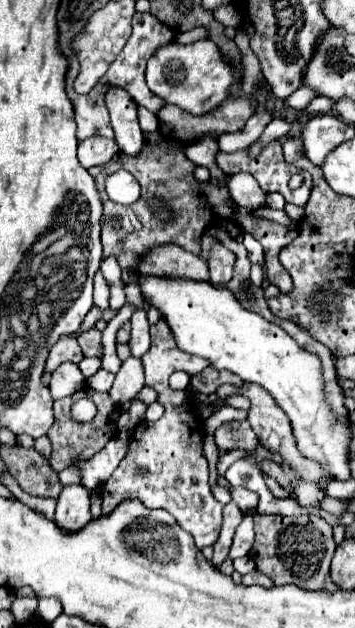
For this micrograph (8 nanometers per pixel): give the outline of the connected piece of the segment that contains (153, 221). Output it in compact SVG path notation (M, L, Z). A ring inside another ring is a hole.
M161 140L159 144L147 142L143 146L143 150L139 152L139 156L127 156L127 154L119 152L107 164L89 168L89 174L95 178L97 188L101 192L101 200L103 200L103 220L101 220L103 258L115 256L121 268L135 270L137 256L143 254L143 250L159 246L159 244L173 242L193 254L199 254L199 250L201 250L199 242L201 242L201 236L207 230L207 226L211 226L213 220L219 222L219 220L231 218L231 222L238 224L244 230L243 232L251 233L261 243L266 259L263 268L269 282L279 286L279 290L283 294L289 294L293 290L293 280L279 262L278 256L281 248L291 244L291 240L295 240L295 236L299 236L299 232L287 230L271 220L251 216L251 212L247 212L245 208L241 208L233 202L227 186L199 182L193 176L193 170L195 170L195 164L185 156L185 146L179 146L179 144L173 144L167 140ZM119 168L125 168L127 172L131 172L135 176L135 180L141 184L141 198L135 204L129 204L129 206L117 204L117 202L109 200L109 196L105 192L107 176L117 172ZM151 200L159 200L165 206L169 206L173 220L171 222L159 220L151 210L151 204L149 204Z

